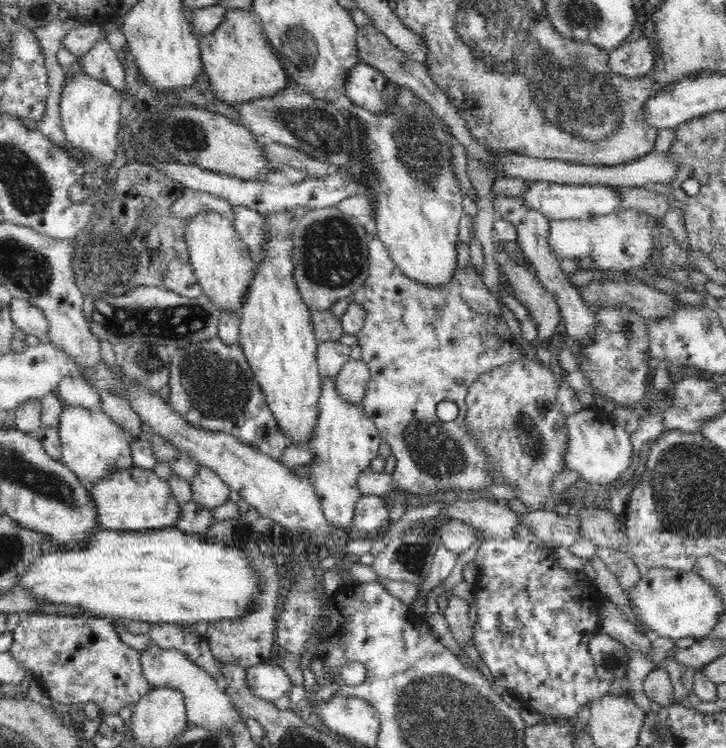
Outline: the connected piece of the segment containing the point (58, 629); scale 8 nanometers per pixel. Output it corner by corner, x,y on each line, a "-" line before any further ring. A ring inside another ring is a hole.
26,613
13,631
13,643
8,652
18,665
31,674
44,688
54,703
78,705
95,703
102,715
119,715
127,707
131,711
153,688
143,675
139,651
120,641
113,624
100,617
80,615
63,616
58,614

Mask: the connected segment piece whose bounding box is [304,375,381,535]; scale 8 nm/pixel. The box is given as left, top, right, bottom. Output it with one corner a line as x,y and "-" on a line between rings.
321,375
321,398
318,404
316,430
304,444
311,453
312,462
306,463
308,481
320,499
325,517
338,529
350,534
353,528
354,509
361,498
359,476
378,456
380,435
372,419
366,416
360,404
352,404
340,396
336,379

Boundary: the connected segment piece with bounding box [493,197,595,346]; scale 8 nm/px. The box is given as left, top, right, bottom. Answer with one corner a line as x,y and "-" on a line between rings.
520,197
500,198
493,200
495,212
500,214
500,218
510,222
516,228
516,240
518,246
521,247
523,254
527,257
535,268
536,277
544,285
550,294
554,295
558,303
561,320
564,321
566,327
565,339
569,346
571,344
582,344
582,341
589,341
591,333
594,332
594,313
588,309
588,305
584,303
584,299
580,297
576,285
566,279
566,275
562,273
560,263
562,260
554,257
554,253
548,249
548,238
550,220
541,212
534,209
528,209
528,205
520,199

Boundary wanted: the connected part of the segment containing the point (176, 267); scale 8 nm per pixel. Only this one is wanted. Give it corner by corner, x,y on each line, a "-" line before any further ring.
175,259
170,262
164,276
162,288
167,291
172,291
188,298
203,294
202,287
199,285
189,261

